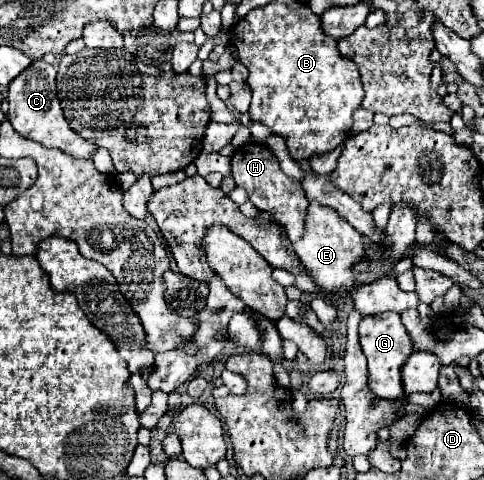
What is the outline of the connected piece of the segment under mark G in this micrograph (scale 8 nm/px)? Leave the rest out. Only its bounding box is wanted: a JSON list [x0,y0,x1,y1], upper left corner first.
[359,312,413,400]

